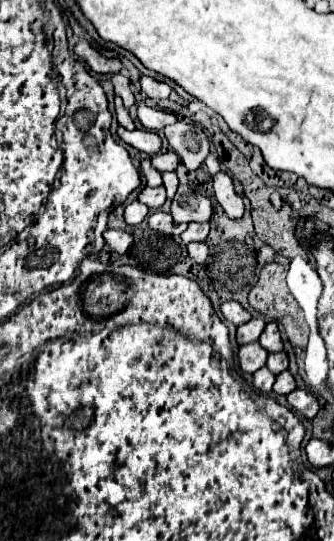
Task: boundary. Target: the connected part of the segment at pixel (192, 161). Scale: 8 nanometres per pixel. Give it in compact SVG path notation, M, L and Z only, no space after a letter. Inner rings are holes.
M177 121L175 125L163 129L163 133L189 171L197 171L203 165L209 155L209 139L203 127Z

